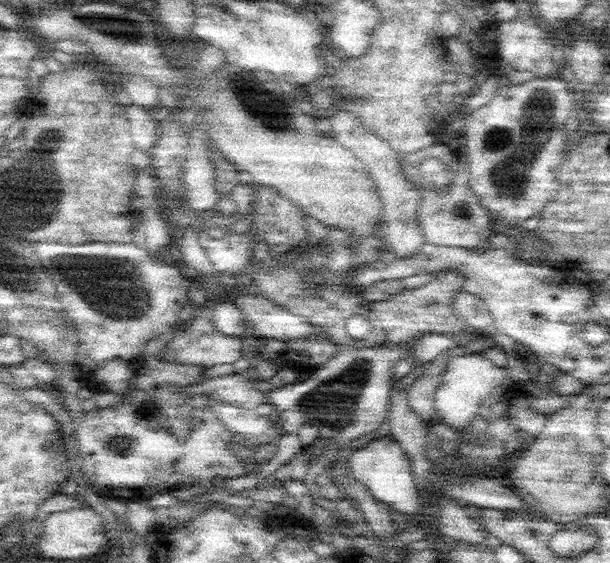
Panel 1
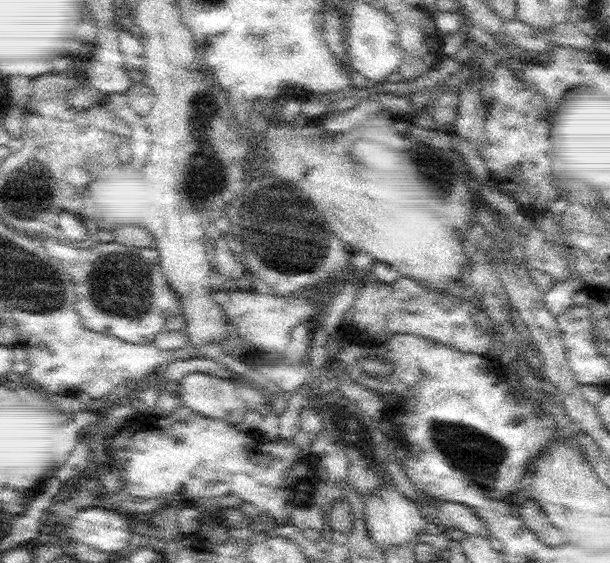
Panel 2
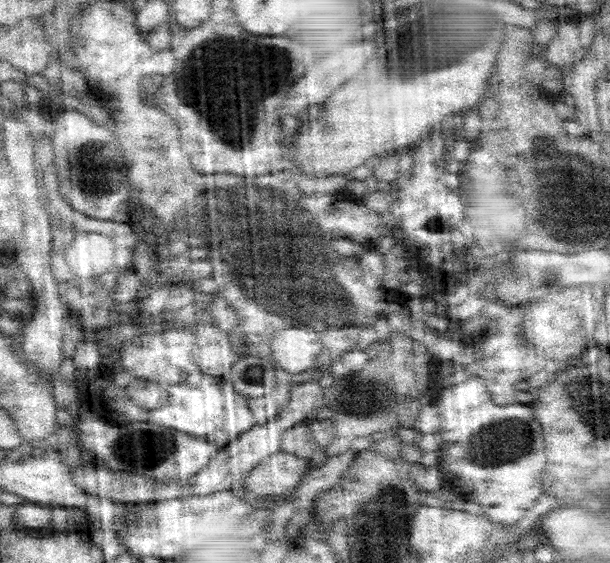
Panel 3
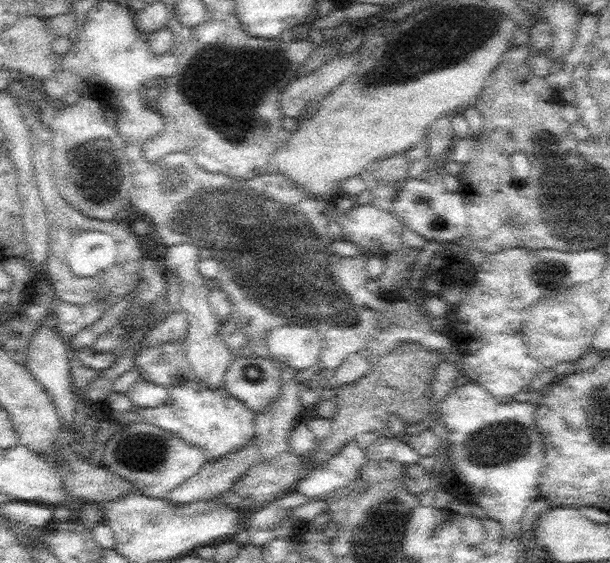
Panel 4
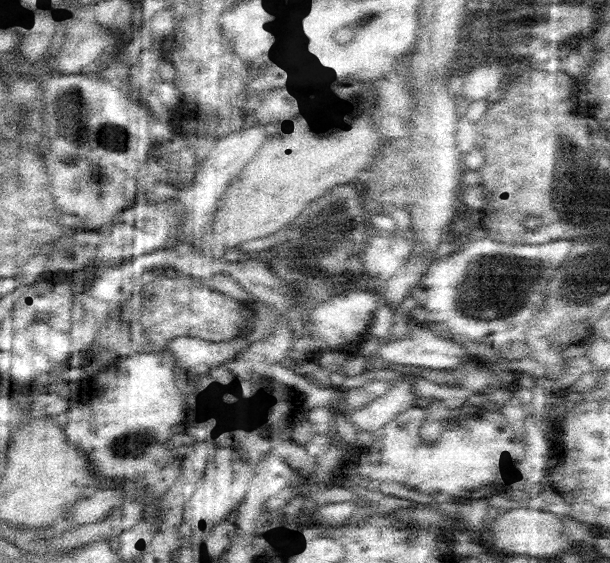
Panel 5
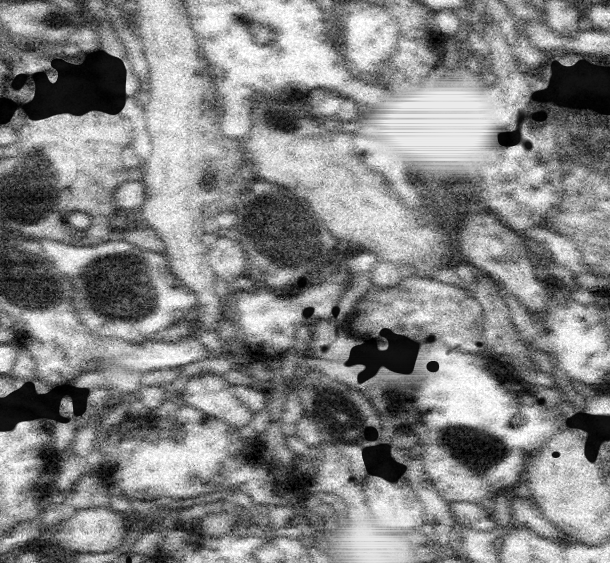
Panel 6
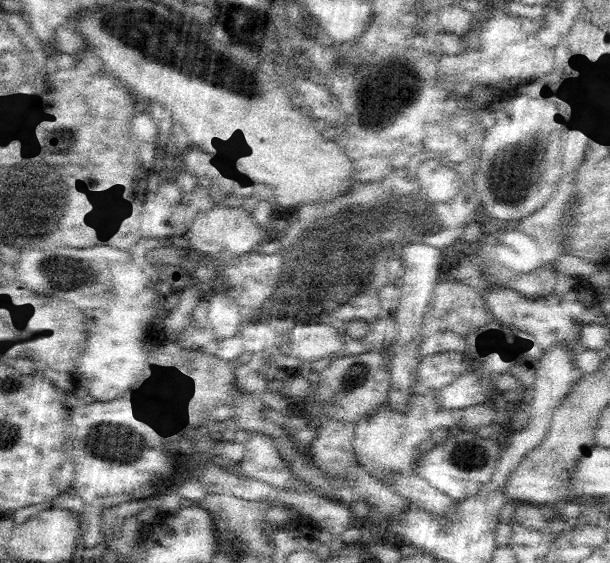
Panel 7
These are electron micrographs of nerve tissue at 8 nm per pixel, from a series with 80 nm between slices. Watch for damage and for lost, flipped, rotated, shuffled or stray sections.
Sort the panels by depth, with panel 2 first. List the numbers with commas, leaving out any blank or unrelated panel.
2, 6, 5, 1, 7, 4, 3

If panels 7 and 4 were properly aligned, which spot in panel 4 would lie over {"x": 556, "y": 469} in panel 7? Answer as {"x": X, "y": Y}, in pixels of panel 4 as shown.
{"x": 53, "y": 469}

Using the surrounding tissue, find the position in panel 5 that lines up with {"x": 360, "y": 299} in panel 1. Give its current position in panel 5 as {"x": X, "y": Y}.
{"x": 249, "y": 299}

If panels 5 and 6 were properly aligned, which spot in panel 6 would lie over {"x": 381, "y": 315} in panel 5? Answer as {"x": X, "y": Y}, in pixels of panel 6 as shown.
{"x": 228, "y": 315}

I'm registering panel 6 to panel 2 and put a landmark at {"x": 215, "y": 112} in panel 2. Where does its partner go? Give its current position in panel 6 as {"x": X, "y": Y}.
{"x": 215, "y": 112}

